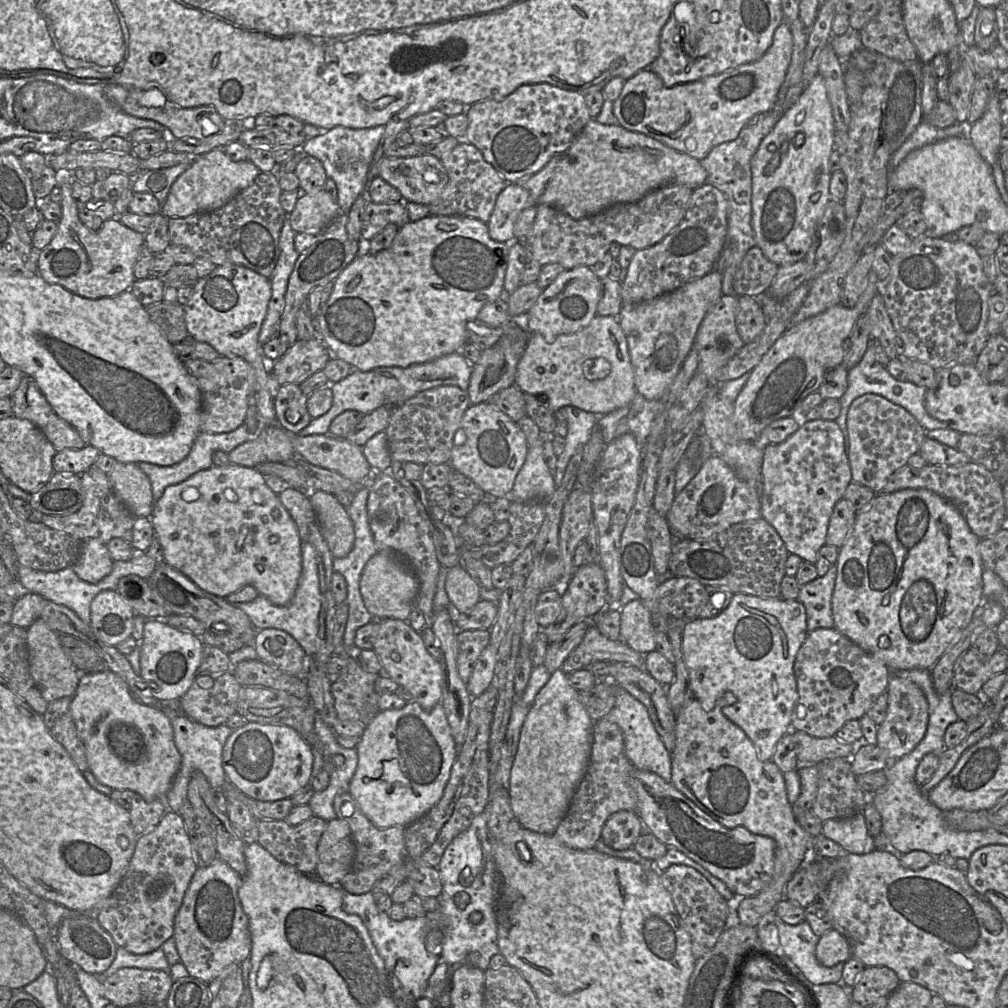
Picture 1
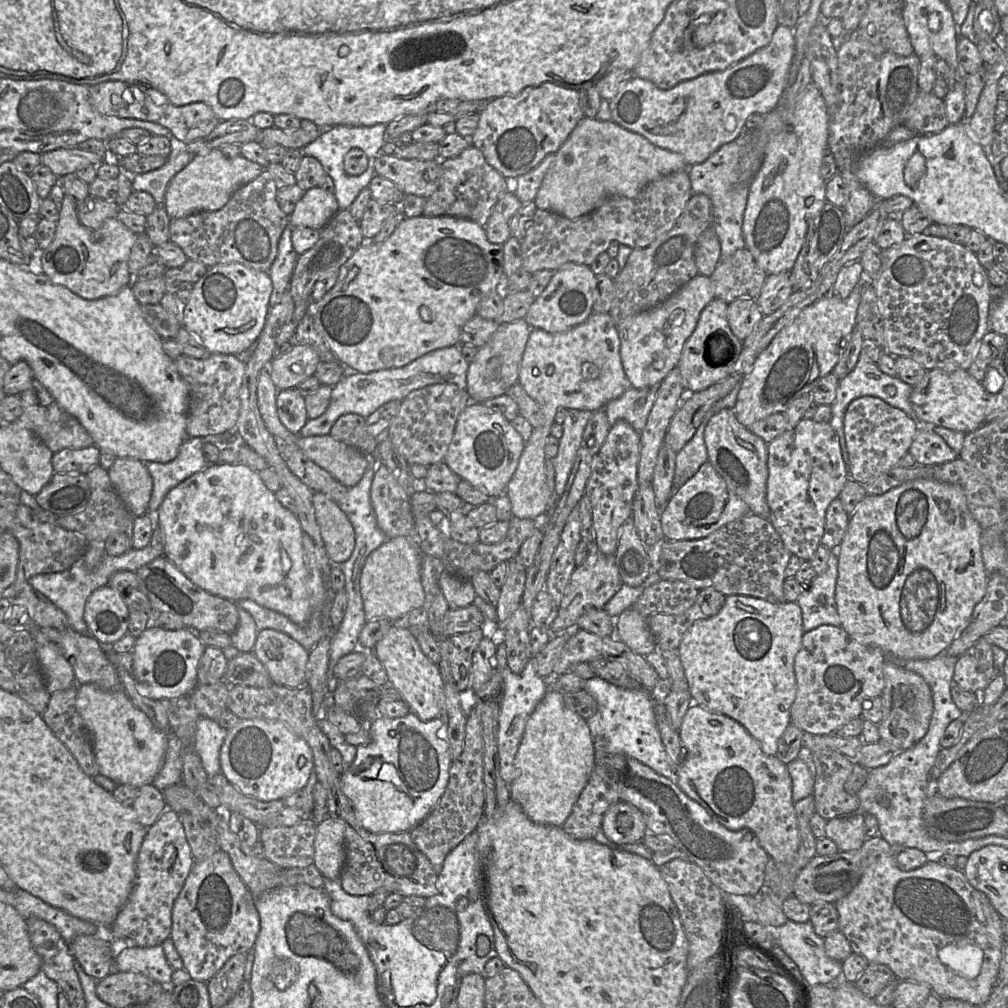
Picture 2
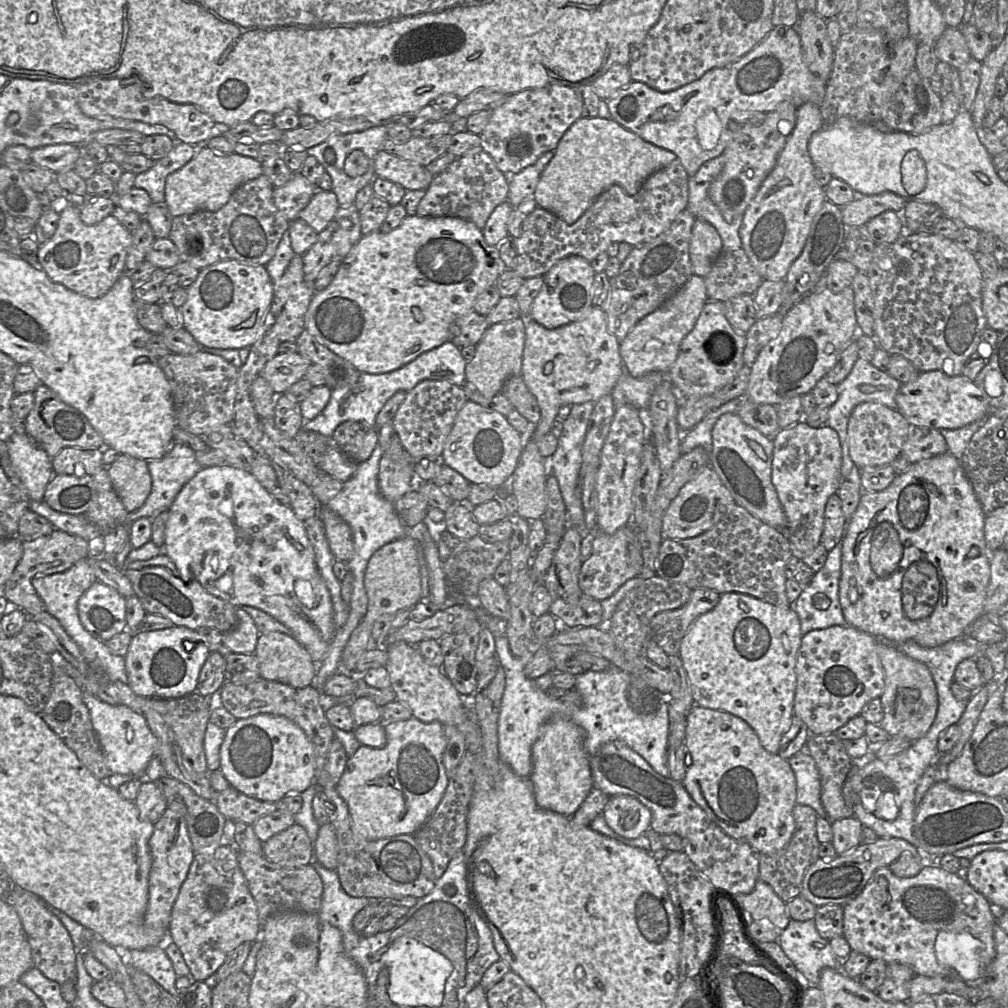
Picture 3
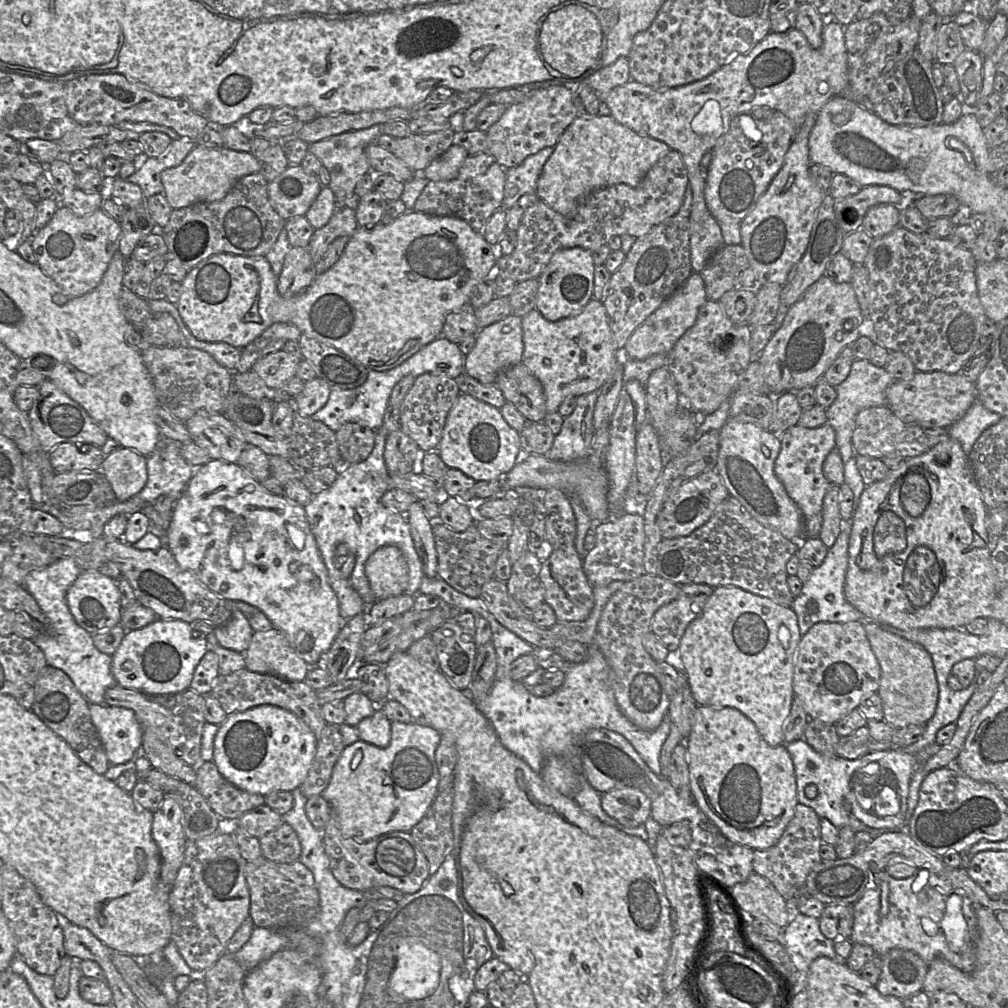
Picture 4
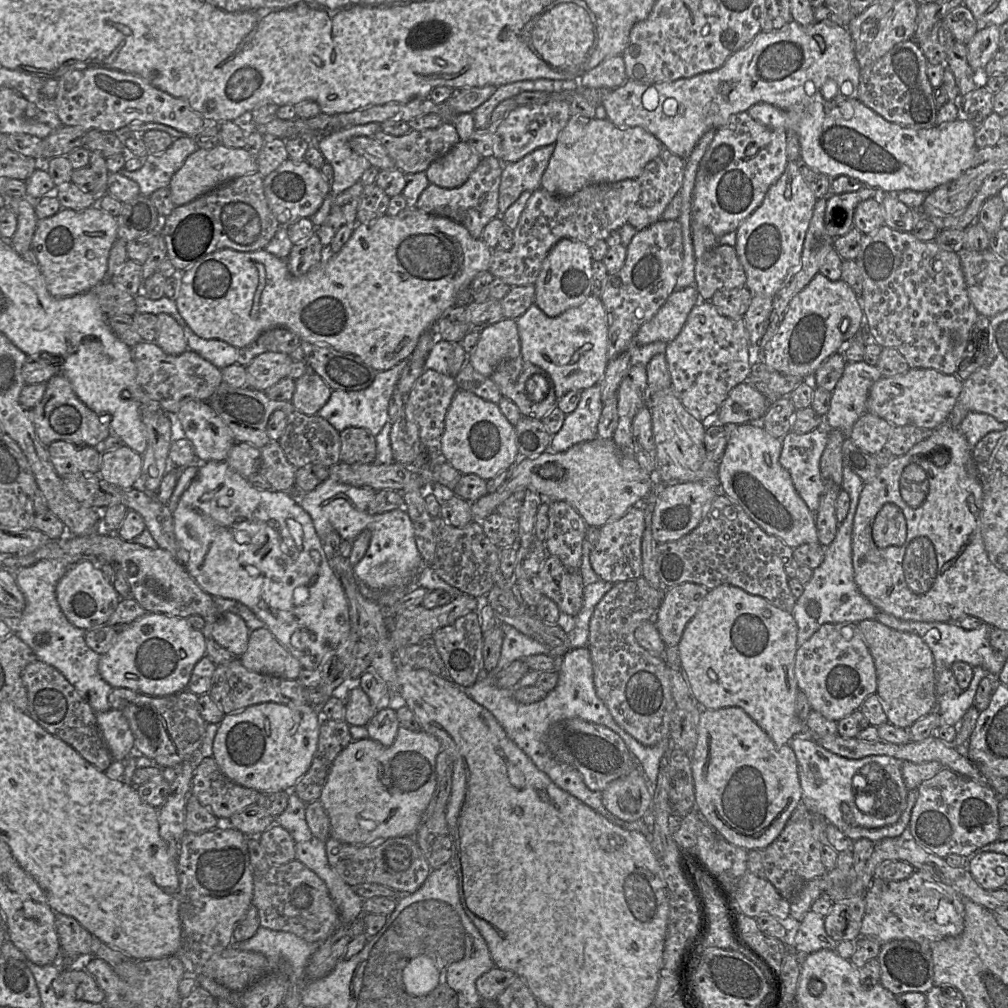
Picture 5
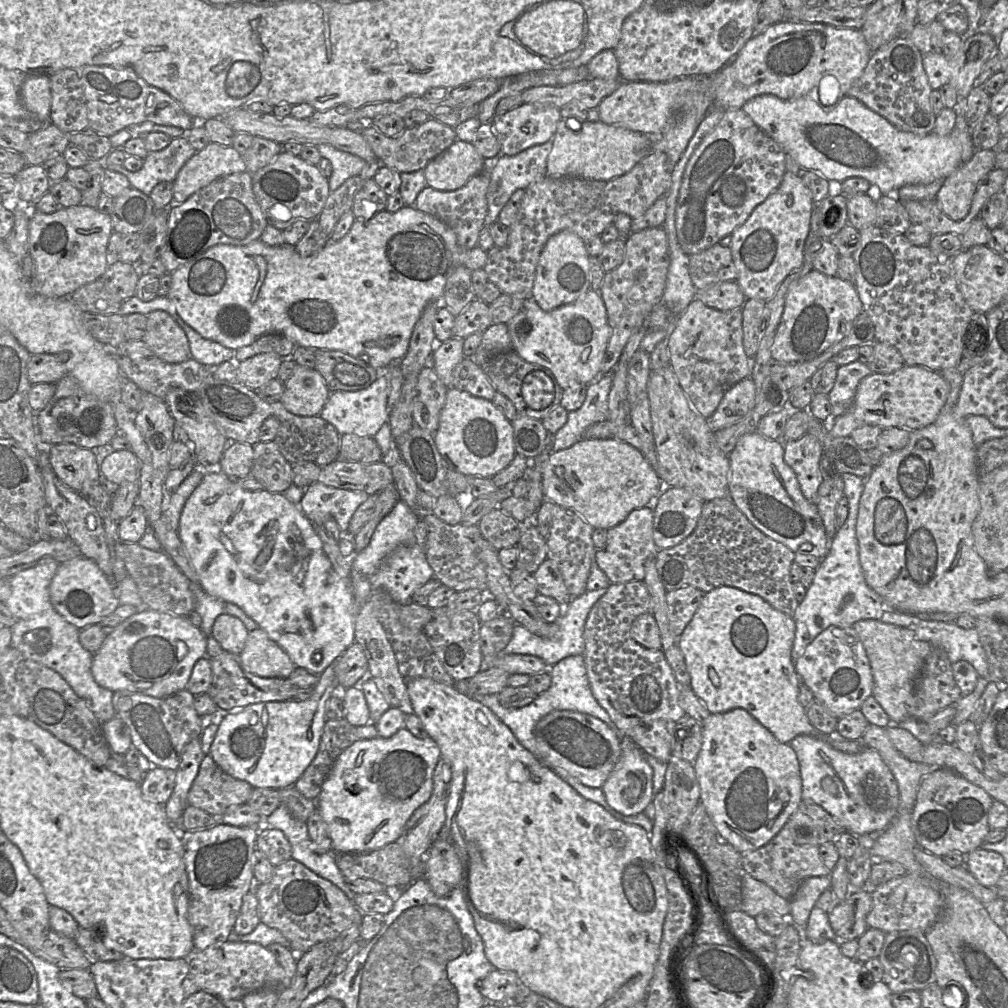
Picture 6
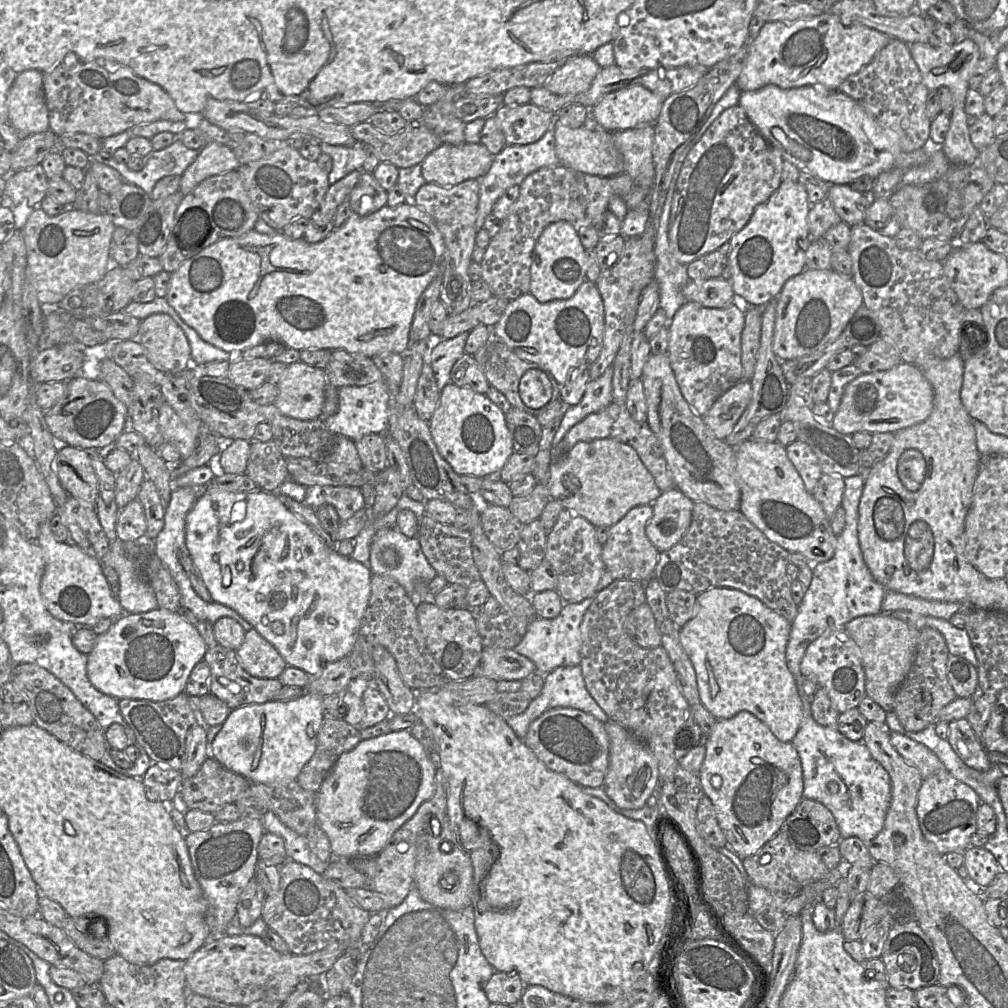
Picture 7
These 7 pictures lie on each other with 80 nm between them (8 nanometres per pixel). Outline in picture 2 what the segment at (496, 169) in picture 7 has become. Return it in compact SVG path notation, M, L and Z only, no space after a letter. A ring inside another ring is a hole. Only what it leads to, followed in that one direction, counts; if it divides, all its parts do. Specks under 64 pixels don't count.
M548 154L531 171L517 178L506 178L508 179L508 190L514 192L523 205L533 202L554 160L555 154Z

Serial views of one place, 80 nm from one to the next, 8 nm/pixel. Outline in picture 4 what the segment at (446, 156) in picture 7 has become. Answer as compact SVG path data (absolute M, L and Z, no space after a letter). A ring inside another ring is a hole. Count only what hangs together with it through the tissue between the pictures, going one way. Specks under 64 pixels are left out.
M453 144L442 155L430 162L421 173L429 181L448 181L455 179L468 156L469 154L466 149Z

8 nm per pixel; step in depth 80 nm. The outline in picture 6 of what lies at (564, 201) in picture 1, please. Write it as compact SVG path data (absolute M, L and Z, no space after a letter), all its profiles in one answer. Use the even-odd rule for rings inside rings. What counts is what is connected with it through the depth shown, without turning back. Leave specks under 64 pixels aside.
M563 119L559 121L547 159L546 176L607 181L630 171L652 151L652 139L646 134L601 121L576 119L581 126L578 130L570 128Z

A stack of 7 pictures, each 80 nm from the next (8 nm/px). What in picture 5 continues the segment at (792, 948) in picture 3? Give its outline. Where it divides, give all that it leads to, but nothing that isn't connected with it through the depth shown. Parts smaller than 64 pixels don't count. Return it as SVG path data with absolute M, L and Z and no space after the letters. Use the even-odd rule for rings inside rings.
M808 911L799 929L793 937L793 950L798 954L801 966L804 958L821 949L829 949L837 952L838 942L833 940L825 931L824 916Z

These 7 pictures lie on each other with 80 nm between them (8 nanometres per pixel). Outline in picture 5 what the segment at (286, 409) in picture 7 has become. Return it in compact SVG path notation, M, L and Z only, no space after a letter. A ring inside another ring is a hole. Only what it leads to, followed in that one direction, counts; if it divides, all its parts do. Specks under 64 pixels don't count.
M312 369L295 381L295 391L291 399L292 405L306 415L316 415L327 403L331 389Z

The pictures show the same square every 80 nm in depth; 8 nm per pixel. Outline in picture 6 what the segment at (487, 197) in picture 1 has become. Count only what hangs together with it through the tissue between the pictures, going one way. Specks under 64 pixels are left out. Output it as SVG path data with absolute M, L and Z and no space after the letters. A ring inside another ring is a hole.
M488 162L482 171L471 177L459 189L441 191L426 186L420 191L415 201L414 206L418 210L436 217L451 228L456 234L458 244L464 249L472 249L478 245L480 231L485 225L488 212L487 190L490 184L491 164L492 162Z

